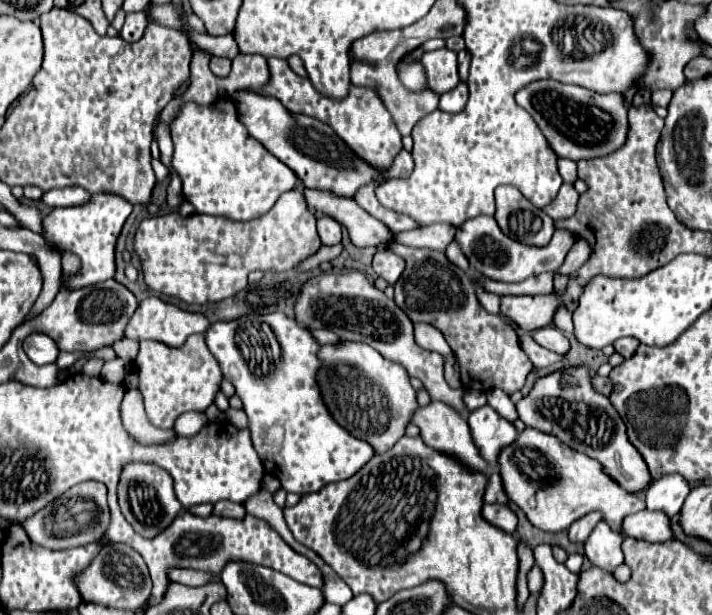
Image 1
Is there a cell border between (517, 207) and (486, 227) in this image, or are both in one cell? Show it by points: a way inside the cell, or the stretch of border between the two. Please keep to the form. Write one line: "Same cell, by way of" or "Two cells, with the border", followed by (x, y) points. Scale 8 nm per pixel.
Two cells, with the border (494, 217), (500, 229), (510, 239), (515, 239), (529, 246), (548, 246), (555, 230)

